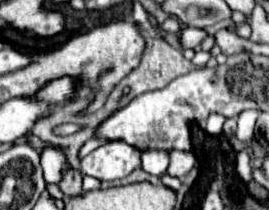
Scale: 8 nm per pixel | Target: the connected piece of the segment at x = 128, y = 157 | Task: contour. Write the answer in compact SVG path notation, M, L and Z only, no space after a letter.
M111 141L81 159L81 173L99 181L117 181L141 169L141 151L125 141Z

